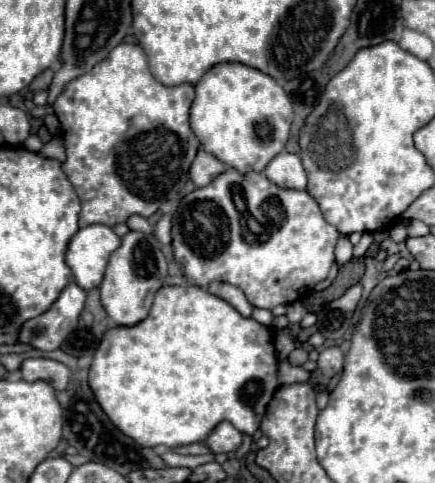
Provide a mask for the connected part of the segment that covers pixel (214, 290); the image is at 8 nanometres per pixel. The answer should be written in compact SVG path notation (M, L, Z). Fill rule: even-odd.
M210 283L208 291L220 299L224 299L226 303L230 303L242 317L252 317L252 305L248 303L248 299L244 297L244 293L230 285L230 283Z

